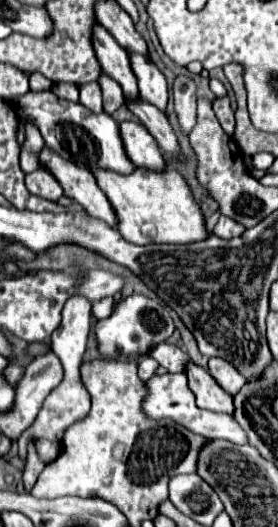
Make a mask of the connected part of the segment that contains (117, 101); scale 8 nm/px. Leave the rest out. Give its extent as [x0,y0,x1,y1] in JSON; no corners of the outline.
[98,71,124,115]

